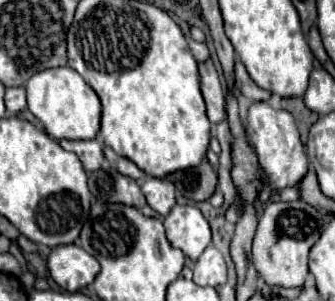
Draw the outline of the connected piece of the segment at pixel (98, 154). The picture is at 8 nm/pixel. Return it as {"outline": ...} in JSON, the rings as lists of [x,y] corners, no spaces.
{"outline":[[[93,138],[93,140],[77,140],[77,142],[61,140],[59,144],[65,150],[75,152],[87,172],[97,170],[101,166],[101,162],[103,162],[103,144],[97,138]]]}

